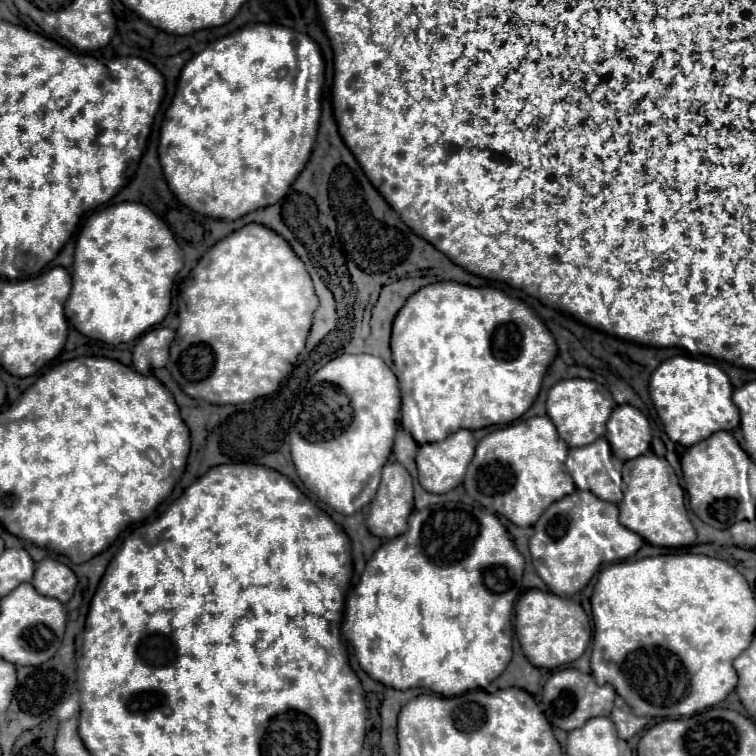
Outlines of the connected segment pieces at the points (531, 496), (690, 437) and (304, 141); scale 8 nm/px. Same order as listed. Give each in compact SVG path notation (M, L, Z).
M548 416L512 422L492 430L478 442L464 478L464 488L486 510L506 516L516 526L532 526L552 502L576 490L564 466L566 454L568 446Z
M678 355L662 362L650 378L650 398L664 424L670 440L692 446L710 438L718 430L736 430L740 426L740 412L732 402L732 384L728 376L714 363Z
M256 22L255 24L240 26L234 32L222 36L220 40L208 44L208 48L204 52L196 54L182 68L174 100L172 100L170 108L166 110L166 118L164 118L162 130L160 130L158 156L160 156L160 164L164 168L164 176L168 172L168 186L176 194L176 198L184 206L188 206L190 210L194 210L198 214L204 214L204 216L210 216L210 218L218 218L218 220L238 220L248 212L254 212L258 208L266 208L270 204L276 204L288 192L288 188L294 184L294 180L304 170L304 166L310 158L321 114L324 72L325 63L317 43L308 35L277 24Z

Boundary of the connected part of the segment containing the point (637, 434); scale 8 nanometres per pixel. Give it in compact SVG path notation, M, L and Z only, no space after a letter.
M616 406L606 428L606 440L620 460L632 460L650 450L652 430L646 416L636 406Z

